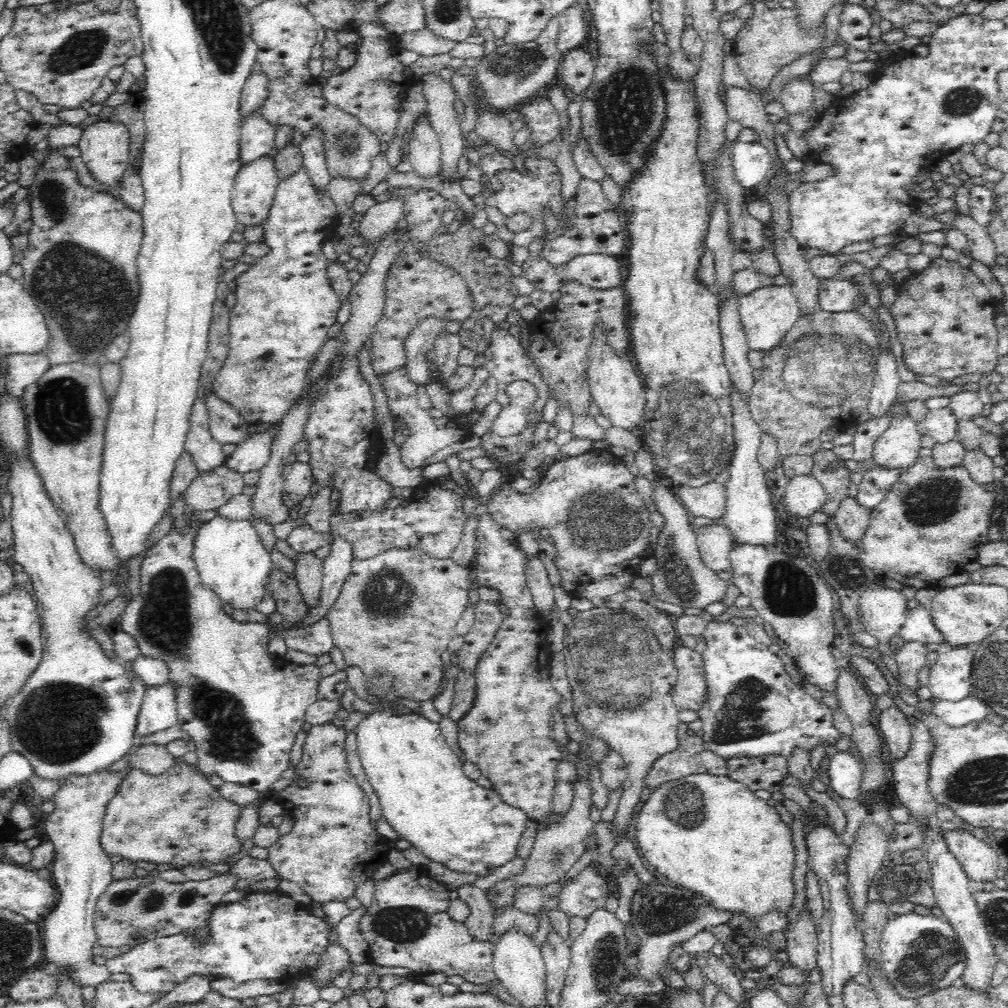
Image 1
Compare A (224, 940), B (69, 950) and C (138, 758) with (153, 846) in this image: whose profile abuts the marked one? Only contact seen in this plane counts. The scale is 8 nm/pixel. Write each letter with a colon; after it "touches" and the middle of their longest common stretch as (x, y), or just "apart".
A: apart
B: touches (103, 820)
C: touches (151, 773)

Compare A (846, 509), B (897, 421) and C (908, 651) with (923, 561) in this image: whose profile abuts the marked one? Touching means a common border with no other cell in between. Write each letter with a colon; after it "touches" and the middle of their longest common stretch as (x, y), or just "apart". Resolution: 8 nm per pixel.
A: touches (866, 526)
B: touches (912, 464)
C: apart

